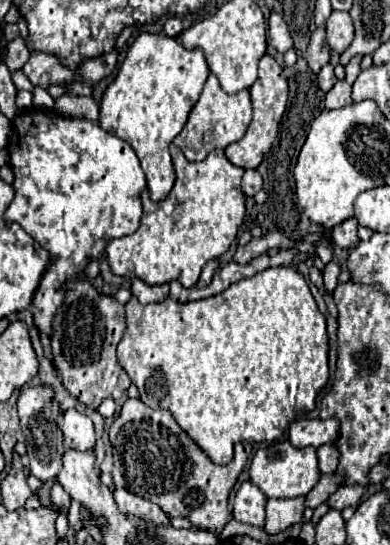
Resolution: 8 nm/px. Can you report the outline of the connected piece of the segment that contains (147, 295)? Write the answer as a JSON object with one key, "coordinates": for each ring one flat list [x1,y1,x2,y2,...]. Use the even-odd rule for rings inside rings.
{"coordinates":[[134,279,132,281,132,287,130,287,132,295,136,295,142,303,152,303,152,301,162,301,168,291,170,291,170,285,164,283,164,285,148,285,140,279]]}

